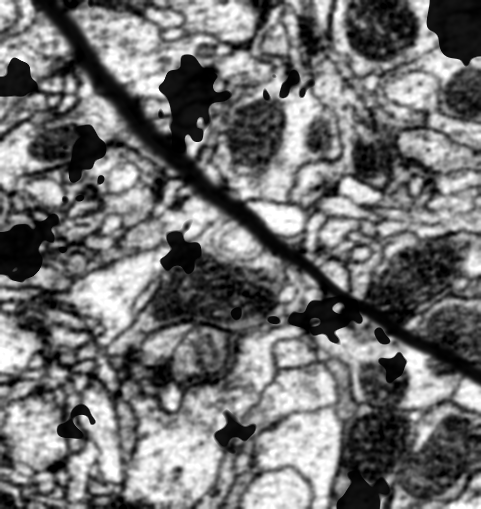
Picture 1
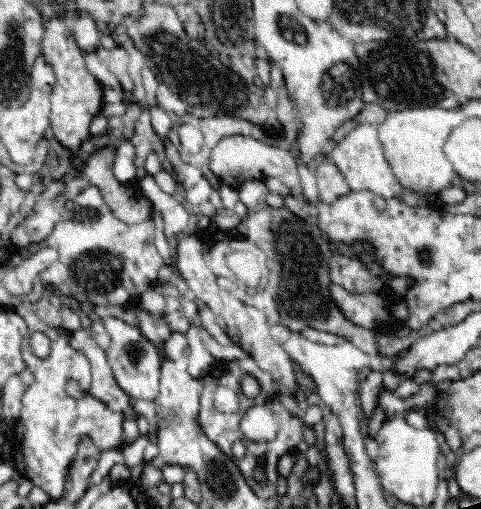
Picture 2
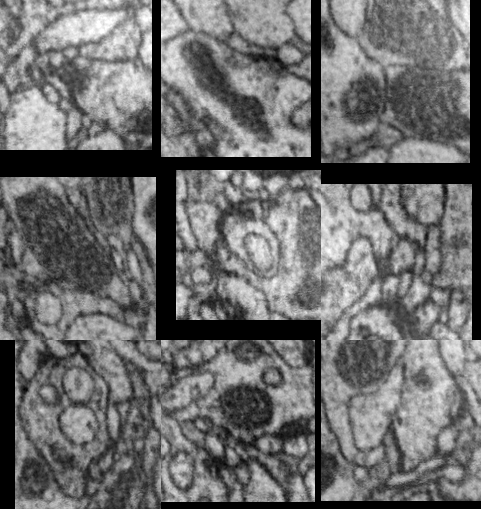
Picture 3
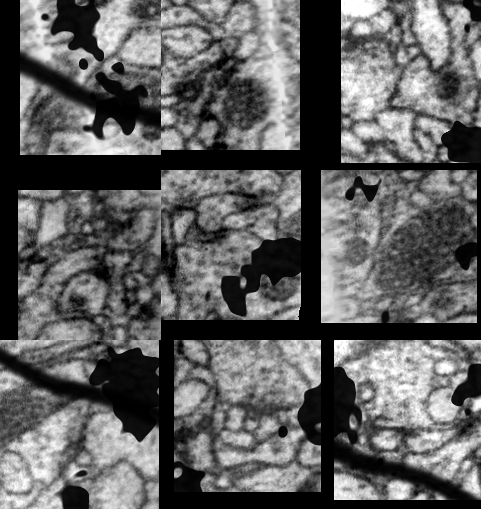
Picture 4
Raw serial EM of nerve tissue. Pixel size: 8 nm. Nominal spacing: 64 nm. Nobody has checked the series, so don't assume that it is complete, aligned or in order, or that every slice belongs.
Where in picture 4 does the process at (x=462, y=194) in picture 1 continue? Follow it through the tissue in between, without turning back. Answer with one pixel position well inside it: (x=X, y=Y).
(x=438, y=184)

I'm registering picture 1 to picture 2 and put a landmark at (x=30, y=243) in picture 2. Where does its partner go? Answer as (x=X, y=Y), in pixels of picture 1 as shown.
(x=309, y=67)

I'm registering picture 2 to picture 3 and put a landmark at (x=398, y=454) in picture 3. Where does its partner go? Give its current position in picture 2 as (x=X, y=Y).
(x=56, y=158)

